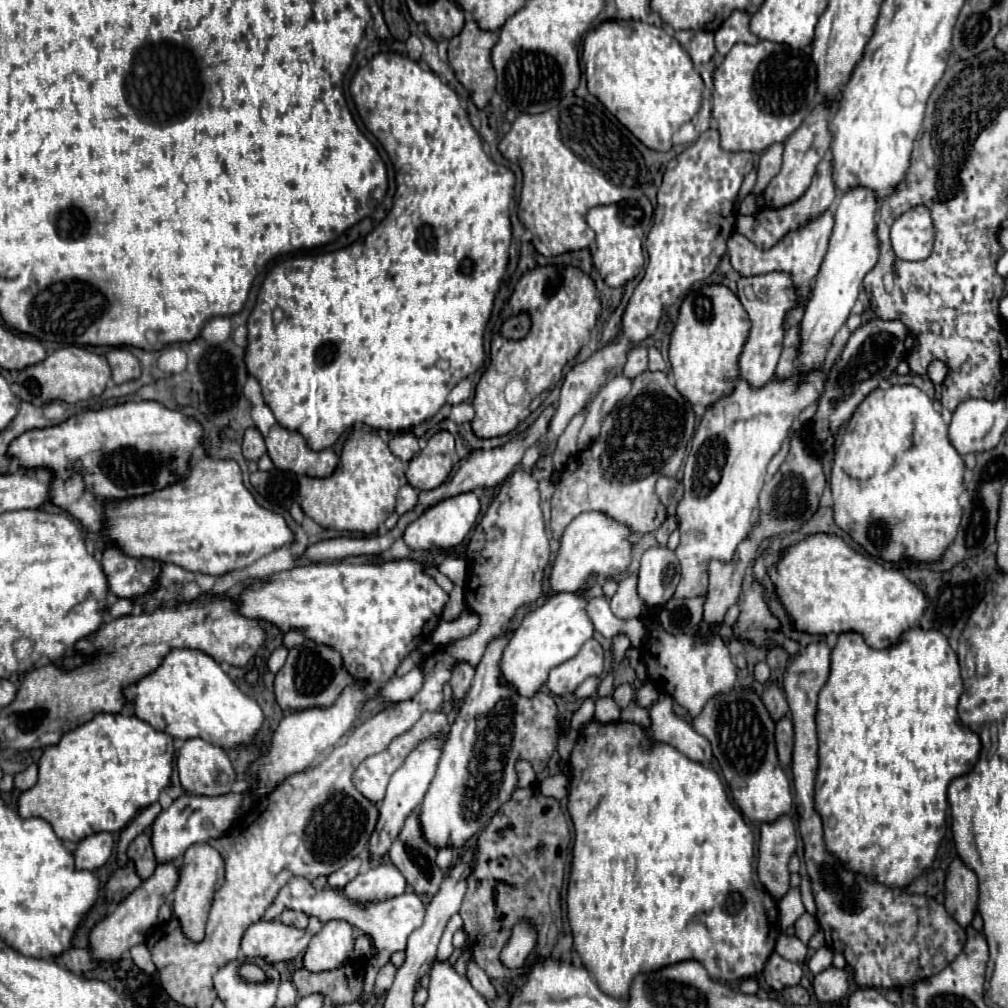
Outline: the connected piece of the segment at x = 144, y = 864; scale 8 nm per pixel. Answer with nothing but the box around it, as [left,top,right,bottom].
[127,834,157,880]

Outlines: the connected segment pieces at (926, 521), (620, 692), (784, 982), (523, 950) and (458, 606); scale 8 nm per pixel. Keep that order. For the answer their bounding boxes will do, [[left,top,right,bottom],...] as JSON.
[[829,384,965,562],[613,684,633,708],[765,952,803,990],[503,922,535,966],[443,586,465,620]]

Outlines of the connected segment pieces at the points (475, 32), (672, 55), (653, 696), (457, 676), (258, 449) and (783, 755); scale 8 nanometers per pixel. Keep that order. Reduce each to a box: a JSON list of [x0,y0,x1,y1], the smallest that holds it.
[[447,20,499,108],[583,20,703,152],[637,682,659,708],[451,664,475,712],[243,428,265,460],[775,716,793,766]]

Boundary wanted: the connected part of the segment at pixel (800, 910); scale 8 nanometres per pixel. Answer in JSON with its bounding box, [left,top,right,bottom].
[777,888,805,928]

